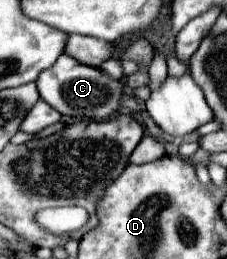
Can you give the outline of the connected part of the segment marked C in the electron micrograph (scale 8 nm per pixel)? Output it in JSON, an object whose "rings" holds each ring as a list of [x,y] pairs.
{"rings":[[[60,55],[58,61],[42,71],[36,79],[36,87],[40,97],[50,103],[58,113],[70,115],[76,119],[108,119],[120,111],[120,97],[122,97],[122,83],[112,81],[106,73],[96,67],[82,65],[68,55]]]}

